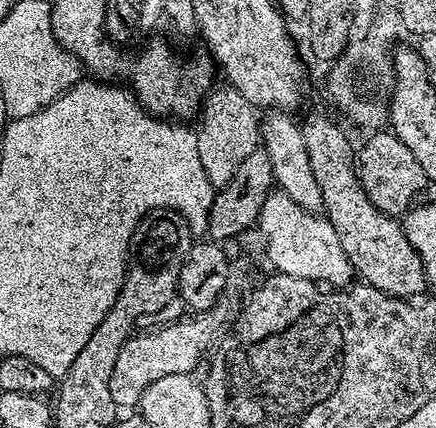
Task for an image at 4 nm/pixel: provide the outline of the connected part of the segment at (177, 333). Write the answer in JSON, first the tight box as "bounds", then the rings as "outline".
{"bounds":[111,296,239,408],"outline":[[[229,296],[218,298],[210,310],[194,313],[186,322],[173,322],[162,330],[153,330],[146,338],[130,336],[119,352],[119,360],[115,360],[115,372],[111,372],[111,400],[119,408],[136,407],[140,403],[143,392],[155,380],[163,380],[163,376],[176,374],[193,374],[200,364],[201,357],[217,342],[217,337],[228,331],[239,317],[238,307],[233,307]]]}

